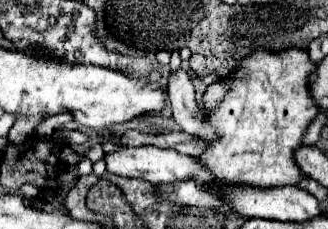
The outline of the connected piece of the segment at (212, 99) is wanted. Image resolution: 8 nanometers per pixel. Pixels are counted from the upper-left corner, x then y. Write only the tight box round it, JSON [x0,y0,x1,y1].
[204,83,228,109]

